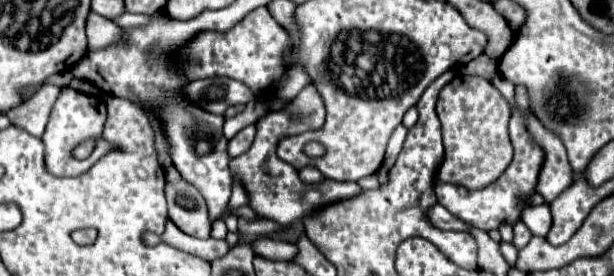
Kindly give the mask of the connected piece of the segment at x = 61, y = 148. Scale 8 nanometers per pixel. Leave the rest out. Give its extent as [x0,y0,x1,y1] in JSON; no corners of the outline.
[43,88,107,176]

